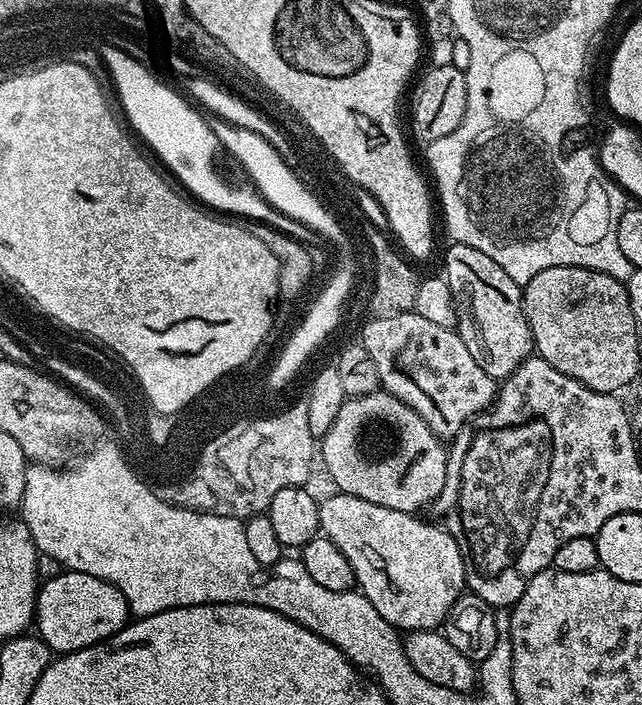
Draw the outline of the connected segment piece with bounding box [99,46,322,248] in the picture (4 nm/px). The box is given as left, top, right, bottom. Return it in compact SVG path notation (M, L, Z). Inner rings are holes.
M109 46L101 47L99 50L109 74L112 75L112 84L116 87L121 102L128 104L124 112L132 123L131 131L136 131L156 151L157 158L184 183L185 193L195 197L205 209L215 210L232 218L245 216L245 221L270 226L278 230L278 234L294 238L294 242L303 247L316 248L321 243L322 237L313 228L298 222L298 218L290 218L274 206L270 206L255 188L231 188L224 181L223 174L216 169L218 141L212 132L211 123L207 119L204 121L190 105L176 104L180 100L179 94L174 89L167 88L161 77L150 74L150 70L142 70L142 66L138 66L134 58L126 58L122 50L114 50Z

